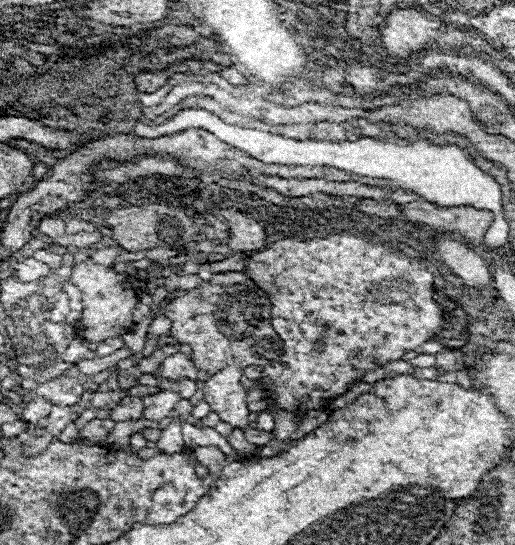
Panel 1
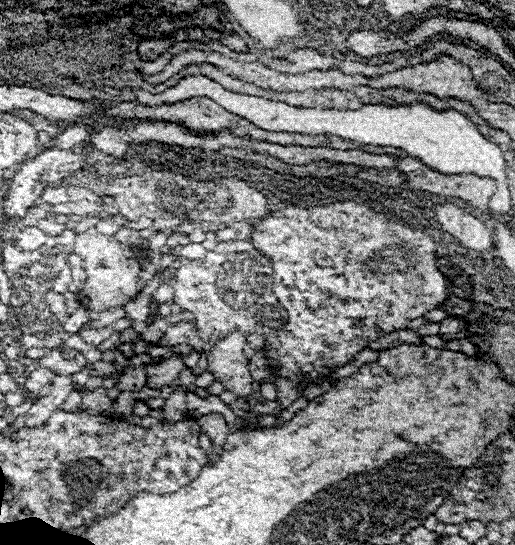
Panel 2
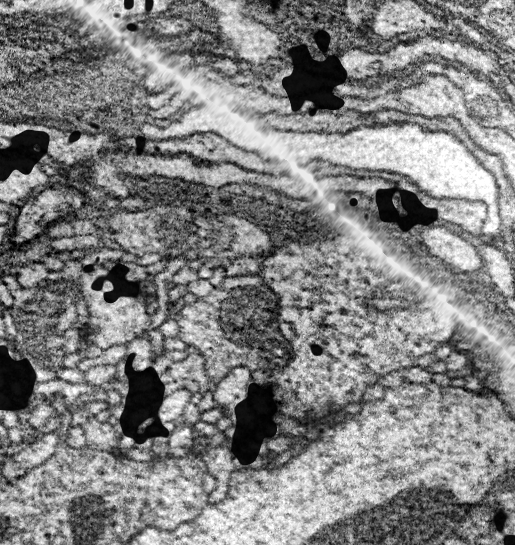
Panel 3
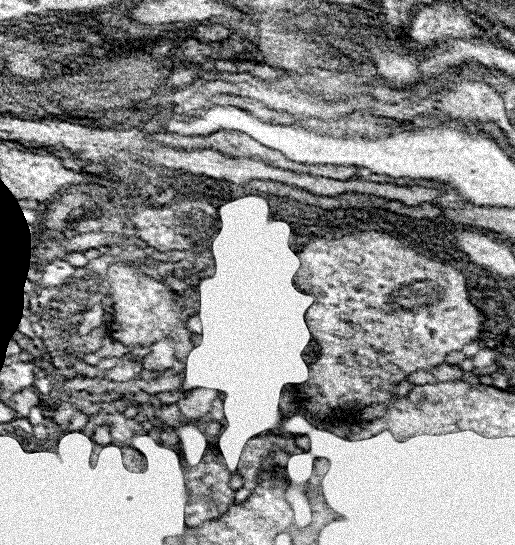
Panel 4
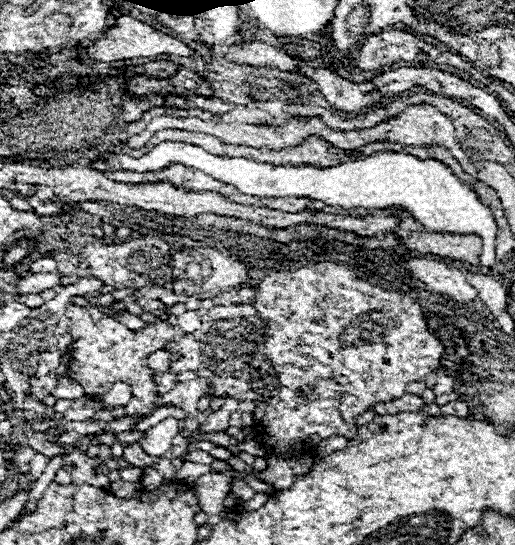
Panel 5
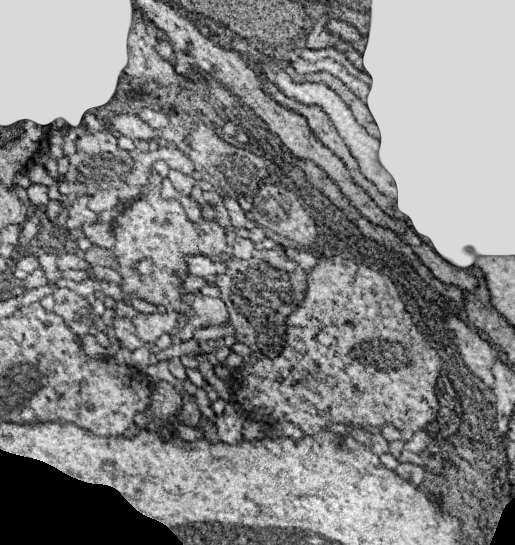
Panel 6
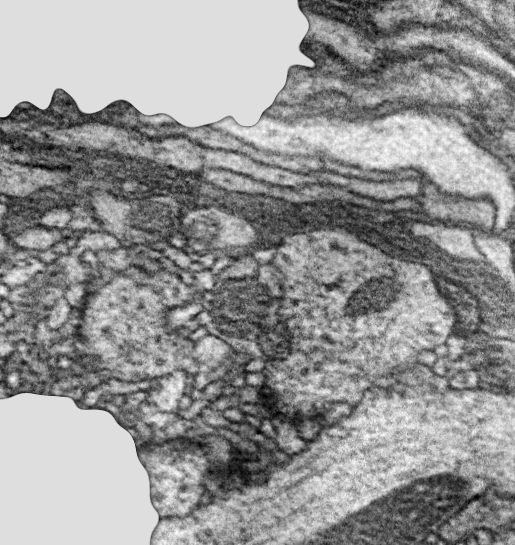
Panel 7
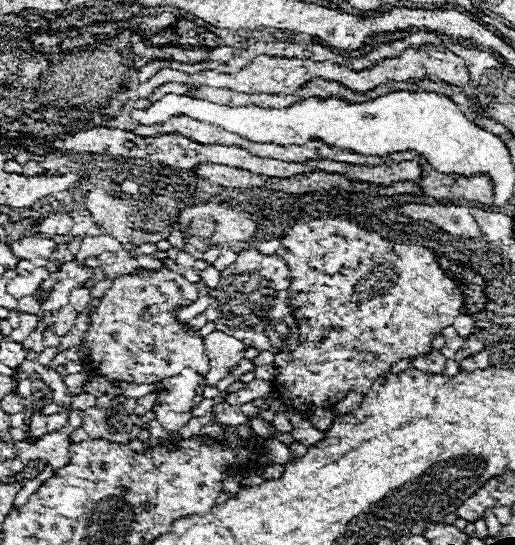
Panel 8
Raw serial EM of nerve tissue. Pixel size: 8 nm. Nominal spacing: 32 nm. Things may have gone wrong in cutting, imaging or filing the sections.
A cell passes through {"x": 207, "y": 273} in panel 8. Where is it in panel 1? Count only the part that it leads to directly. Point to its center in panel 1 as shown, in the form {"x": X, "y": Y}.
{"x": 177, "y": 282}

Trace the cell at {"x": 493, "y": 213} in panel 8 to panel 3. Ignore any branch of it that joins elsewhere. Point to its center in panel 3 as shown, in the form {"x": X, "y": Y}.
{"x": 495, "y": 261}

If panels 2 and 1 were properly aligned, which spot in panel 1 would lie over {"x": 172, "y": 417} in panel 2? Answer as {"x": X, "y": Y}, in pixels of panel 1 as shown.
{"x": 169, "y": 448}

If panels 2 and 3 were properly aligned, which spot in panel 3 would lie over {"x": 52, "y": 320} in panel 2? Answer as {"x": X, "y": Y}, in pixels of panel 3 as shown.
{"x": 56, "y": 357}

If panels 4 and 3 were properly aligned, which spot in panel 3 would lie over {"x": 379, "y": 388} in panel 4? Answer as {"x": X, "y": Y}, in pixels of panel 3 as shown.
{"x": 353, "y": 391}

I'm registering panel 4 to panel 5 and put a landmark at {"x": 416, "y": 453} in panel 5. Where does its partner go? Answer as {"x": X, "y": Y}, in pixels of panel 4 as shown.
{"x": 455, "y": 424}

